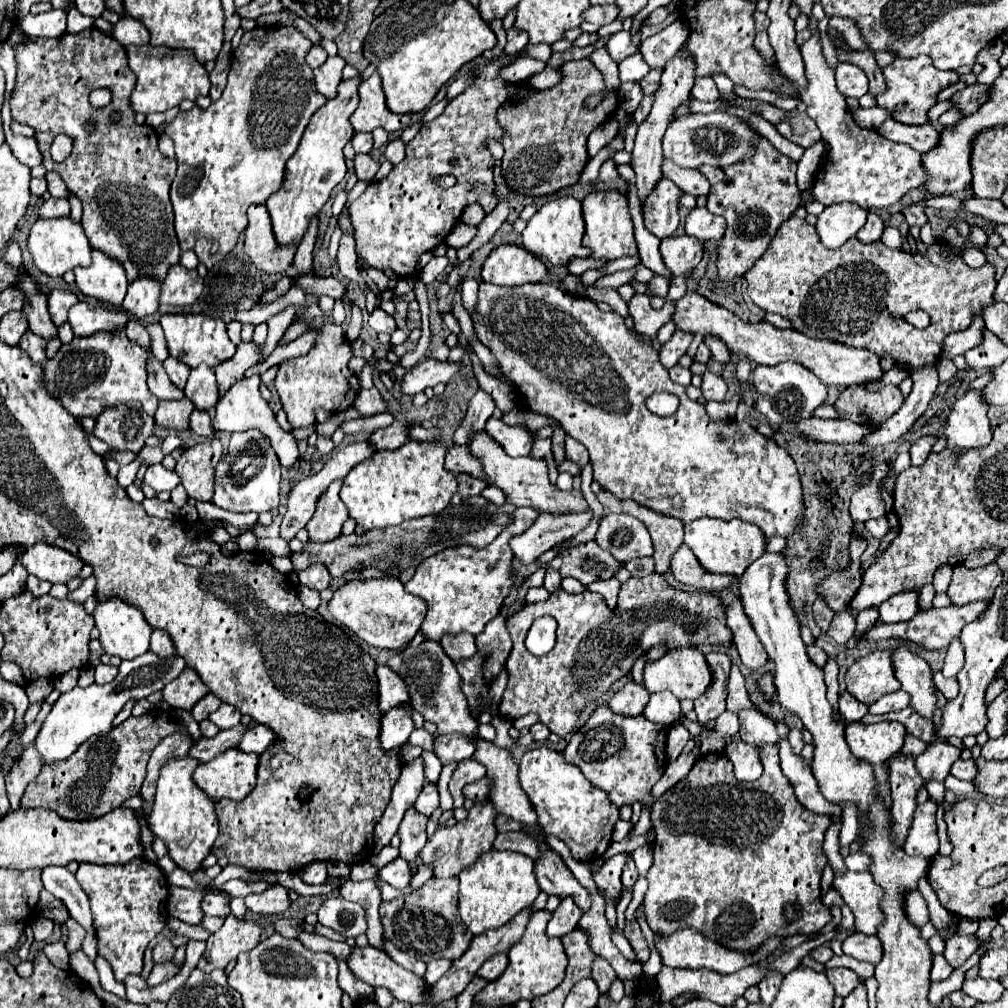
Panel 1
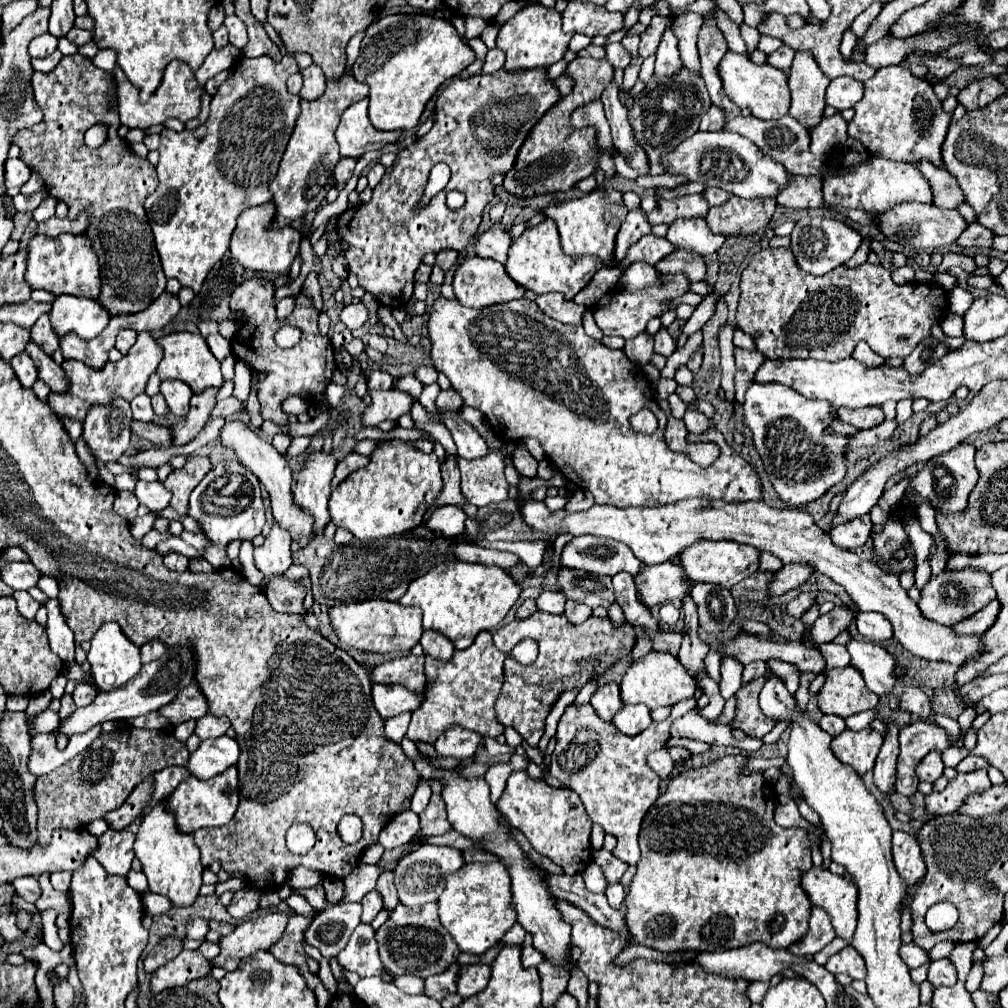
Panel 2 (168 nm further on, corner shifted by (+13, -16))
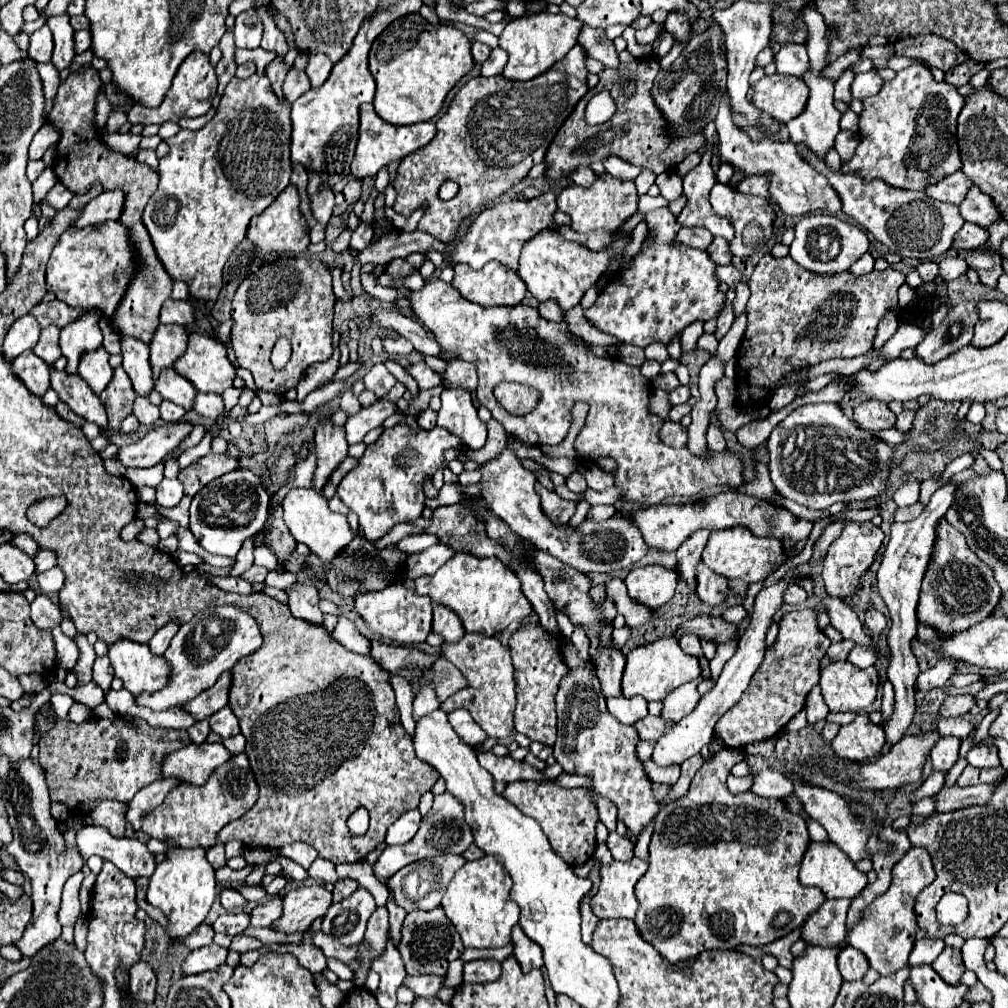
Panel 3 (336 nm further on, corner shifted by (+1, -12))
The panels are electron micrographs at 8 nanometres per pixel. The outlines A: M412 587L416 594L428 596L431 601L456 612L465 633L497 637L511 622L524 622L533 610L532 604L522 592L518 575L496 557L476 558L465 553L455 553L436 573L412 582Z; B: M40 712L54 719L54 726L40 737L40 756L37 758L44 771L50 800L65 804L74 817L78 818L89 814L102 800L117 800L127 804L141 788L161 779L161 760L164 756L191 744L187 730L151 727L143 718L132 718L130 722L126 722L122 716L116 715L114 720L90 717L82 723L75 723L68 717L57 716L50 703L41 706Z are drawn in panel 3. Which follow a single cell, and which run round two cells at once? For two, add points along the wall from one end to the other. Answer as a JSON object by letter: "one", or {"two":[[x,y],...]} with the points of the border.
{"A":"one","B":"one"}

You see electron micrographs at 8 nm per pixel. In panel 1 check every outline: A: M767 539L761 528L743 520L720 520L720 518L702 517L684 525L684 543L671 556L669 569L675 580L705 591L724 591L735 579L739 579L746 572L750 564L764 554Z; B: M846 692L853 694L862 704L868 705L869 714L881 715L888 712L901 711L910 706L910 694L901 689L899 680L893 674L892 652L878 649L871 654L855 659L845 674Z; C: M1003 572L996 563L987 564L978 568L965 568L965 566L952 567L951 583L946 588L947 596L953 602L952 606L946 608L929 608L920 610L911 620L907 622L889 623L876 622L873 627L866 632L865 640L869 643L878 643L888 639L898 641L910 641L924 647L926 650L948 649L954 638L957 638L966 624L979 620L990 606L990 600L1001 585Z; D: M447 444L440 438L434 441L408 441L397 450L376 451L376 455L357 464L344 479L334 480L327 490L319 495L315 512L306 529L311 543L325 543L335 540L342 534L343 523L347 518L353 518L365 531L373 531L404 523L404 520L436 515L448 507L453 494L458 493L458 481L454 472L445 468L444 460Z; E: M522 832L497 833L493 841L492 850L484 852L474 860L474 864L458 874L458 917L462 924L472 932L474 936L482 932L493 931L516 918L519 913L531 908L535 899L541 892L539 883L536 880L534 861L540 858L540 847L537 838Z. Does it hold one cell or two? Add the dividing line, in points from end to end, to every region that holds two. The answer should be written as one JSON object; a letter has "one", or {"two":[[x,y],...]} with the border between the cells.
{"A":{"two":[[684,542],[696,559],[707,570],[715,573],[729,574],[736,578]]},"B":{"two":[[900,689],[897,688],[894,691],[885,693],[868,705]]},"C":{"two":[[989,601],[978,600],[963,605],[953,605]]},"D":{"two":[[343,479],[340,496],[349,516]]},"E":{"two":[[492,849],[519,851],[533,861]]}}

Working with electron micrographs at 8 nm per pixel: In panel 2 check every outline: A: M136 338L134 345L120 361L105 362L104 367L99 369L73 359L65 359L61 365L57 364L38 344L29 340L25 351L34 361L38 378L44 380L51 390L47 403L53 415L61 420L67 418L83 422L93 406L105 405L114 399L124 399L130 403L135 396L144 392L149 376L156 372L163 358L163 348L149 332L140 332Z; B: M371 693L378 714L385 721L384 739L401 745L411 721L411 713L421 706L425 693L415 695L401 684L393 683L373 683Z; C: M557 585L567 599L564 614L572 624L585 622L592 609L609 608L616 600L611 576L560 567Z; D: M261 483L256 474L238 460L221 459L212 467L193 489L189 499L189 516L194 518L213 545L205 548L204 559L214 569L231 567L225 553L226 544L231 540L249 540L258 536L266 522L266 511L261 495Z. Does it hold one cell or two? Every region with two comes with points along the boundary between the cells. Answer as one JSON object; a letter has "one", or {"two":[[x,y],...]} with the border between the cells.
{"A":{"two":[[61,364],[61,369],[67,382],[67,389],[65,391],[50,391]]},"B":{"two":[[411,712],[404,711],[384,720]]},"C":{"two":[[567,600],[571,599],[585,603],[591,609]]},"D":"one"}

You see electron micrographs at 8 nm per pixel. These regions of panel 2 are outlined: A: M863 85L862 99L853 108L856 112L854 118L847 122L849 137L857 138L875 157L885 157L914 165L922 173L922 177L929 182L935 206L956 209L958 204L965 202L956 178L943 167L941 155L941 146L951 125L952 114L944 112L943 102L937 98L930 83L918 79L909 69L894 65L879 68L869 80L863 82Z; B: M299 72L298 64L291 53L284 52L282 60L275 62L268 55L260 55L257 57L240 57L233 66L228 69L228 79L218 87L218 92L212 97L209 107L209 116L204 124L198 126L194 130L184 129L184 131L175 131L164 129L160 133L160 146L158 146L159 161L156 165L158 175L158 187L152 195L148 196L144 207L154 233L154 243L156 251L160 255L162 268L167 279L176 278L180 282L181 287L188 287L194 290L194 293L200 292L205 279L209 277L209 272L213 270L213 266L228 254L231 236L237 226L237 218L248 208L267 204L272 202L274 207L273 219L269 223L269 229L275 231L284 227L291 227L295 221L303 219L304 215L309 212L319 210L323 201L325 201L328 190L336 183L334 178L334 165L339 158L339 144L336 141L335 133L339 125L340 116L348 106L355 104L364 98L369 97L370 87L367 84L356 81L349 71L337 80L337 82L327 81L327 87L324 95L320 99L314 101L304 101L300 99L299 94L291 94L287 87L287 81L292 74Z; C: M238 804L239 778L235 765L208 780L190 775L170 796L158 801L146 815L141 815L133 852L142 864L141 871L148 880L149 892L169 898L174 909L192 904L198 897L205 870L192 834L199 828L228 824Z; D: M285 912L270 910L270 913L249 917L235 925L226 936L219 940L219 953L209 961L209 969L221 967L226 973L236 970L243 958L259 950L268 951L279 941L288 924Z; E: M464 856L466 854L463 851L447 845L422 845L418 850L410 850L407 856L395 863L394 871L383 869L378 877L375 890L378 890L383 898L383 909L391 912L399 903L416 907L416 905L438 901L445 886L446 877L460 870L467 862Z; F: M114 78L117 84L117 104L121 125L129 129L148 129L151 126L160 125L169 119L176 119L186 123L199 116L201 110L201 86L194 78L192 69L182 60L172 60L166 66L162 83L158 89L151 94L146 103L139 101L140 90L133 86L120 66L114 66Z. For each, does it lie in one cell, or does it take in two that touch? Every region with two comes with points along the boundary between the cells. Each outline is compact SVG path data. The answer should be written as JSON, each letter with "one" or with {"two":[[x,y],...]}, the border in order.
{"A":{"two":[[912,164],[920,159],[926,159],[942,167]]},"B":{"two":[[301,100],[299,116],[279,161],[277,172],[268,187],[272,195],[271,200]]},"C":{"two":[[167,798],[166,806],[175,816],[175,823],[182,831],[191,834]]},"D":"one","E":{"two":[[394,871],[394,885],[399,902]]},"F":"one"}

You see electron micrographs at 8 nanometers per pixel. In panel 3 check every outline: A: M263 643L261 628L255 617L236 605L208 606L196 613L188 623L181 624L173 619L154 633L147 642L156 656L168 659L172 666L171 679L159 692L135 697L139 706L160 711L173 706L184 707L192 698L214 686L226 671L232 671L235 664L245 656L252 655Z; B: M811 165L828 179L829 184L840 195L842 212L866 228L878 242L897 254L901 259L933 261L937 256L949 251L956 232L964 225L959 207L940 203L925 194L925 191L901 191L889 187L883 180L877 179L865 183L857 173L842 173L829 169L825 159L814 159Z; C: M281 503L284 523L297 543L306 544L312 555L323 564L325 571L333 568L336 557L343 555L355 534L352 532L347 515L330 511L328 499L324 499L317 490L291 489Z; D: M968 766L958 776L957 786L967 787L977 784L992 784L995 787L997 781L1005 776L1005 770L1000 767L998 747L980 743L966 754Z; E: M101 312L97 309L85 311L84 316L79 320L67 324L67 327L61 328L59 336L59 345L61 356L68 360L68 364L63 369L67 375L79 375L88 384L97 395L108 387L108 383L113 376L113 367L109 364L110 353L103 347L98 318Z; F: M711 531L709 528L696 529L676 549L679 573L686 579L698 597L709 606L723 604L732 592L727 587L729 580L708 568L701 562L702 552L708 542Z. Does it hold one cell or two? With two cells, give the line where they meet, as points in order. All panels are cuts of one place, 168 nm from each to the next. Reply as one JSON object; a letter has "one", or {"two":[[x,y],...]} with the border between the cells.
{"A":{"two":[[181,624],[171,638],[164,654]]},"B":"one","C":"one","D":{"two":[[968,765],[981,768],[999,767]]},"E":{"two":[[102,347],[98,347],[94,351],[88,351],[79,360],[76,370],[77,374]]},"F":{"two":[[700,562],[695,566],[696,590]]}}

